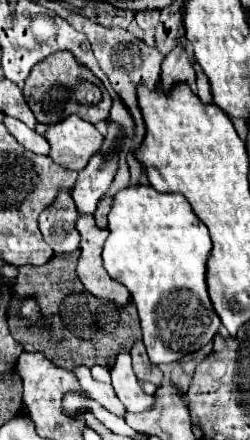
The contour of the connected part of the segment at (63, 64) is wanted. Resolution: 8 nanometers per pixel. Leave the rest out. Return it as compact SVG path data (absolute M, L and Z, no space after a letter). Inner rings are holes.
M60 51L60 53L56 53L56 55L50 55L48 59L40 61L40 63L30 71L22 93L24 93L24 99L26 99L28 107L30 107L32 113L36 115L36 119L38 119L40 123L44 123L44 125L54 125L54 123L66 119L68 115L78 115L80 119L96 125L96 123L108 119L110 105L112 105L110 95L106 93L106 89L104 89L104 85L100 83L100 79L94 77L92 71L88 71L86 67L80 67L80 65L76 63L76 59L72 59L72 55L68 55L68 51ZM82 81L90 81L90 83L94 83L94 85L98 85L98 87L102 89L102 101L100 101L98 105L80 105L80 103L76 103L76 99L74 99L74 89L76 89L76 85L82 83Z

